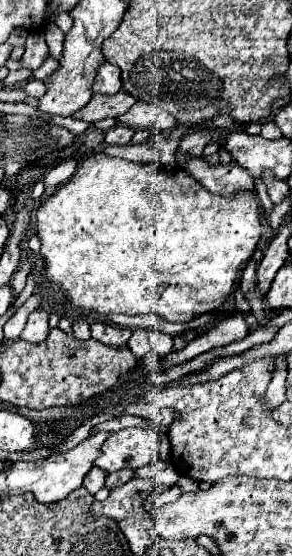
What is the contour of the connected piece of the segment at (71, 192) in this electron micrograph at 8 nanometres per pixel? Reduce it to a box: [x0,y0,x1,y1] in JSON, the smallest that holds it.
[36,153,262,323]

